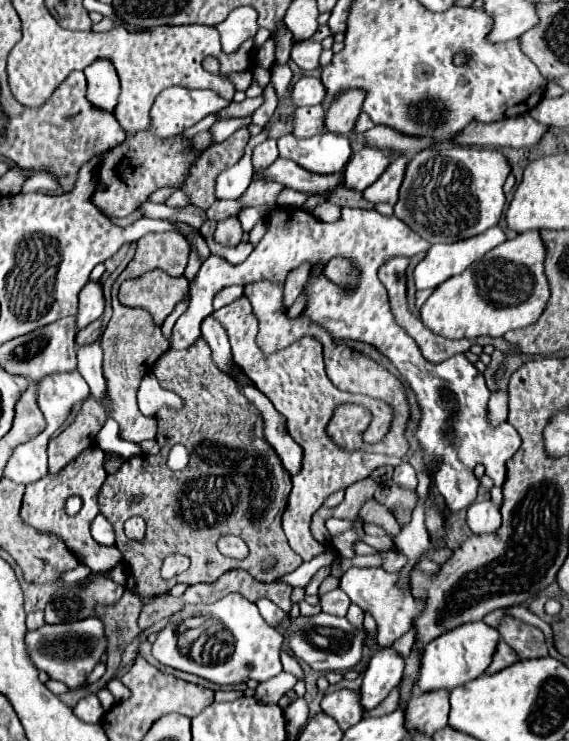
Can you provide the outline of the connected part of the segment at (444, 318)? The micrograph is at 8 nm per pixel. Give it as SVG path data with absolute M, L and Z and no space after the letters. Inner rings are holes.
M527 231L497 245L461 275L441 283L421 307L421 321L425 327L429 327L429 331L445 339L475 339L481 335L503 337L507 331L535 323L545 311L549 295L549 281L545 277L545 245L537 231Z

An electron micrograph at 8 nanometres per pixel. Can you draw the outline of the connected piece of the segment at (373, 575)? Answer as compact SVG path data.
M351 567L343 577L339 579L339 587L347 593L351 603L359 605L363 611L371 613L373 619L377 621L377 641L379 645L391 645L395 639L399 639L403 633L407 633L417 615L425 609L425 597L415 597L411 595L411 583L403 585L403 581L411 581L411 573L403 571L385 571L383 567Z

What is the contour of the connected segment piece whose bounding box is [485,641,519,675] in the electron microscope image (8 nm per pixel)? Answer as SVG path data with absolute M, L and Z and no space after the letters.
M499 641L497 651L495 651L495 655L493 655L493 661L491 661L491 665L487 667L485 673L487 673L487 675L493 675L493 673L497 673L497 671L501 671L501 669L505 669L505 667L509 667L509 665L513 665L515 661L519 661L517 653L515 653L507 643Z

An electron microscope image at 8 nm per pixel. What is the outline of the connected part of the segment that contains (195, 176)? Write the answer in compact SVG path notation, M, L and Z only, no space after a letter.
M243 127L235 131L227 141L211 145L203 153L199 153L193 167L189 169L189 179L185 181L185 187L181 187L181 191L185 191L193 205L206 211L215 202L217 175L241 159L250 136L247 127Z

